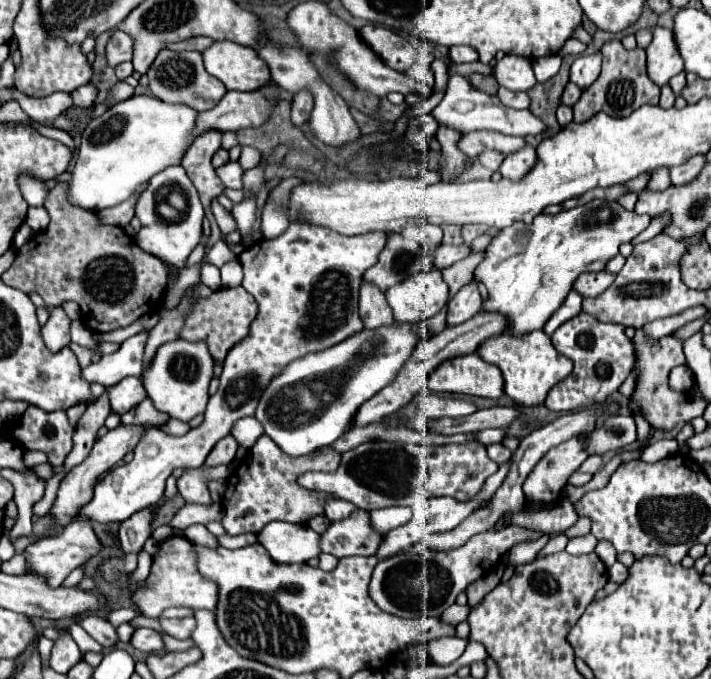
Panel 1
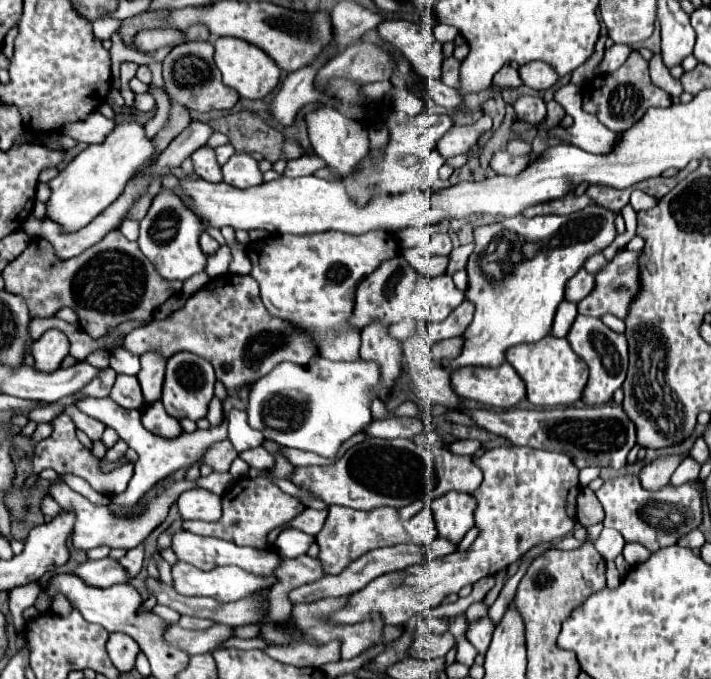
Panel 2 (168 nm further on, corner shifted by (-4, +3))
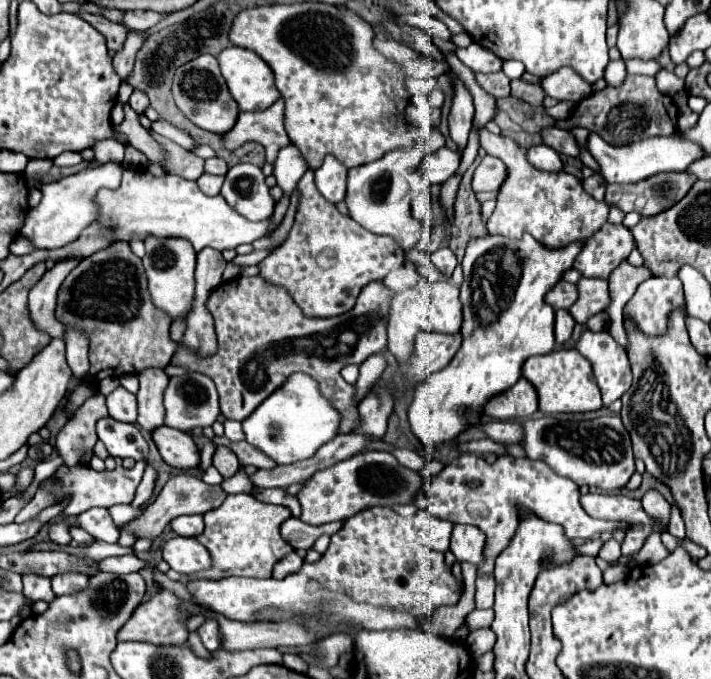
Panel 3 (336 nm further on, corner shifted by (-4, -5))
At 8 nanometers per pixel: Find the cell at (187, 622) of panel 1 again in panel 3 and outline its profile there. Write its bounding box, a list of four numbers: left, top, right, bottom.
[197,619,219,651]

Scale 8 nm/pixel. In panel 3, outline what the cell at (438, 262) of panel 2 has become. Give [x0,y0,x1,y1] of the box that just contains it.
[383,261,421,291]

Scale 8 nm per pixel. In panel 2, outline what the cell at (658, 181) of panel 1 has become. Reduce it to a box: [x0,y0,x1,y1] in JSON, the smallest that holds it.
[631,191,657,213]

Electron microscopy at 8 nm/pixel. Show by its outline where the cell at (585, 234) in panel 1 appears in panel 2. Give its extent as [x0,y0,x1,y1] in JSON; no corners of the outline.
[441,205,615,371]

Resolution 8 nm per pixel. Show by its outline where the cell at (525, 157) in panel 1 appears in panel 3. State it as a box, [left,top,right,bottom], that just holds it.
[473,155,507,191]

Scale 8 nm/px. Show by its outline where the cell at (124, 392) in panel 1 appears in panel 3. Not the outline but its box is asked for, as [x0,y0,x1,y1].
[107,387,137,423]

